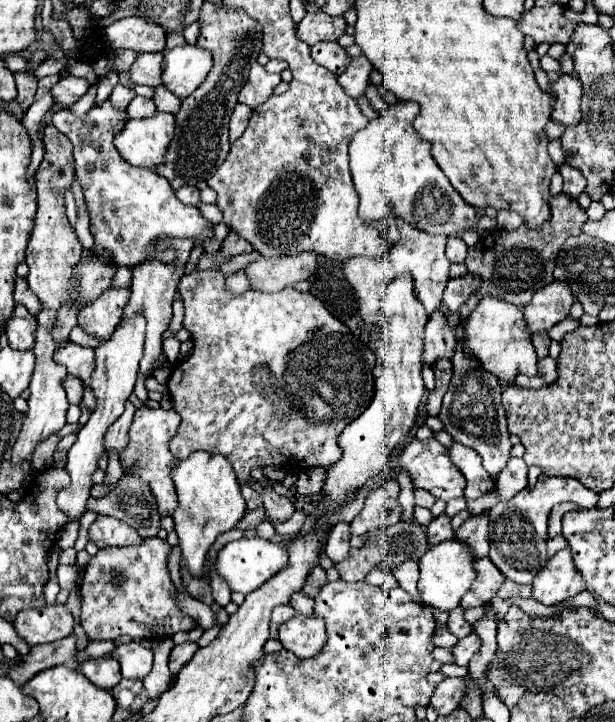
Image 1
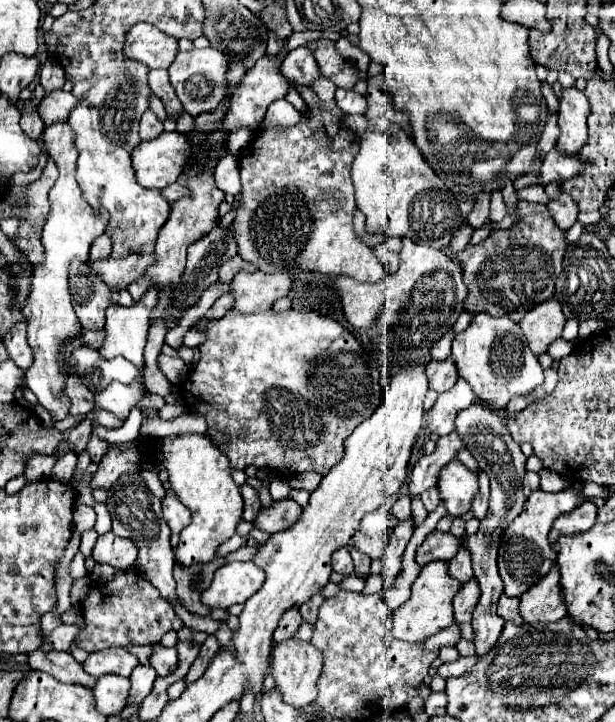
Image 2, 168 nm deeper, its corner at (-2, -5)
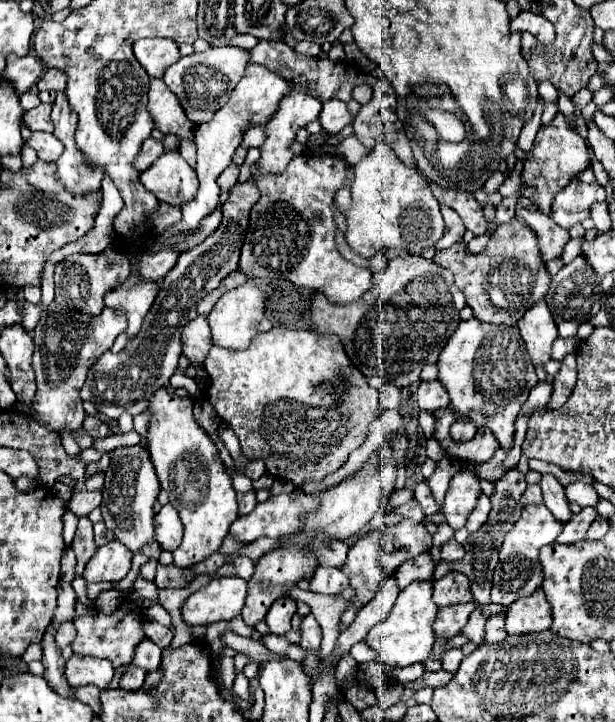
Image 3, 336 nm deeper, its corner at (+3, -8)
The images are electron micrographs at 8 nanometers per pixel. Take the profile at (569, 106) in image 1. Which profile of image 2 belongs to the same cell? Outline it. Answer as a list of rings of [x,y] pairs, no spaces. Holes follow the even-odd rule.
[[[571,87],[563,89],[561,107],[559,107],[559,129],[561,135],[557,145],[567,155],[577,155],[587,141],[587,117],[589,117],[589,101],[583,91]]]

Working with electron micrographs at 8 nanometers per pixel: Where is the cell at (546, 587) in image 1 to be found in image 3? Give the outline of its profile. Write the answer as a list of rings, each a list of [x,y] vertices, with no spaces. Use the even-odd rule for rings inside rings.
[[[542,590],[522,600],[516,600],[506,614],[506,632],[510,636],[536,634],[548,630],[550,624],[552,624],[550,606],[546,604]]]

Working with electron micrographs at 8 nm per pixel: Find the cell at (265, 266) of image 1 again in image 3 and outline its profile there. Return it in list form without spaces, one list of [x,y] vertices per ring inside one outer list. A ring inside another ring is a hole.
[[[246,282],[226,292],[226,296],[222,296],[212,308],[212,312],[208,314],[208,324],[212,330],[212,344],[222,346],[226,350],[246,350],[250,340],[256,336],[260,320],[264,318],[264,304],[266,304],[264,292],[254,282]]]

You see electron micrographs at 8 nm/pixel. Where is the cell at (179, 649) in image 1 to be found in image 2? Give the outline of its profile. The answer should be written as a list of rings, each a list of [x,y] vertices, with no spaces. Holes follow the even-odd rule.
[[[153,645],[151,665],[155,667],[157,675],[161,675],[161,677],[171,675],[177,669],[177,665],[179,665],[177,649],[167,649],[167,647],[161,647],[161,645]]]

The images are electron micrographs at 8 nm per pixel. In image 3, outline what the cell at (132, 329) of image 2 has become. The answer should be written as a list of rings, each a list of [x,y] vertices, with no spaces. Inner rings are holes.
[[[132,270],[132,276],[126,282],[122,282],[118,288],[110,290],[104,296],[104,302],[106,302],[108,308],[116,308],[116,310],[124,310],[126,312],[126,316],[128,316],[128,330],[126,330],[126,334],[128,334],[128,338],[134,338],[140,332],[142,320],[144,320],[146,312],[150,310],[156,294],[158,294],[158,284],[150,282],[150,280],[138,280],[138,276],[134,276],[134,270]]]

